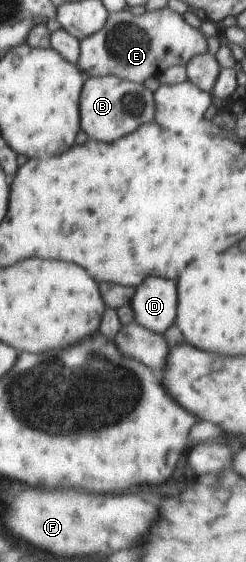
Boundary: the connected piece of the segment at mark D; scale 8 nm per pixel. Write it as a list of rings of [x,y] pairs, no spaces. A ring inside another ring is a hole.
[[[149,277],[145,285],[137,287],[129,301],[134,322],[147,331],[158,334],[167,331],[175,321],[178,306],[175,283],[161,277]]]

